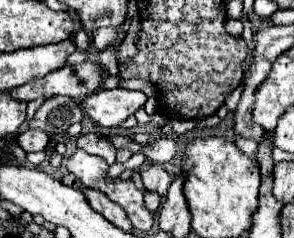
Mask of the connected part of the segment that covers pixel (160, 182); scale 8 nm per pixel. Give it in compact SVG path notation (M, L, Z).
M150 164L150 166L142 166L140 168L142 174L142 182L146 186L146 190L154 190L158 192L162 198L168 192L168 186L172 182L172 176L166 172L166 168L162 164Z

